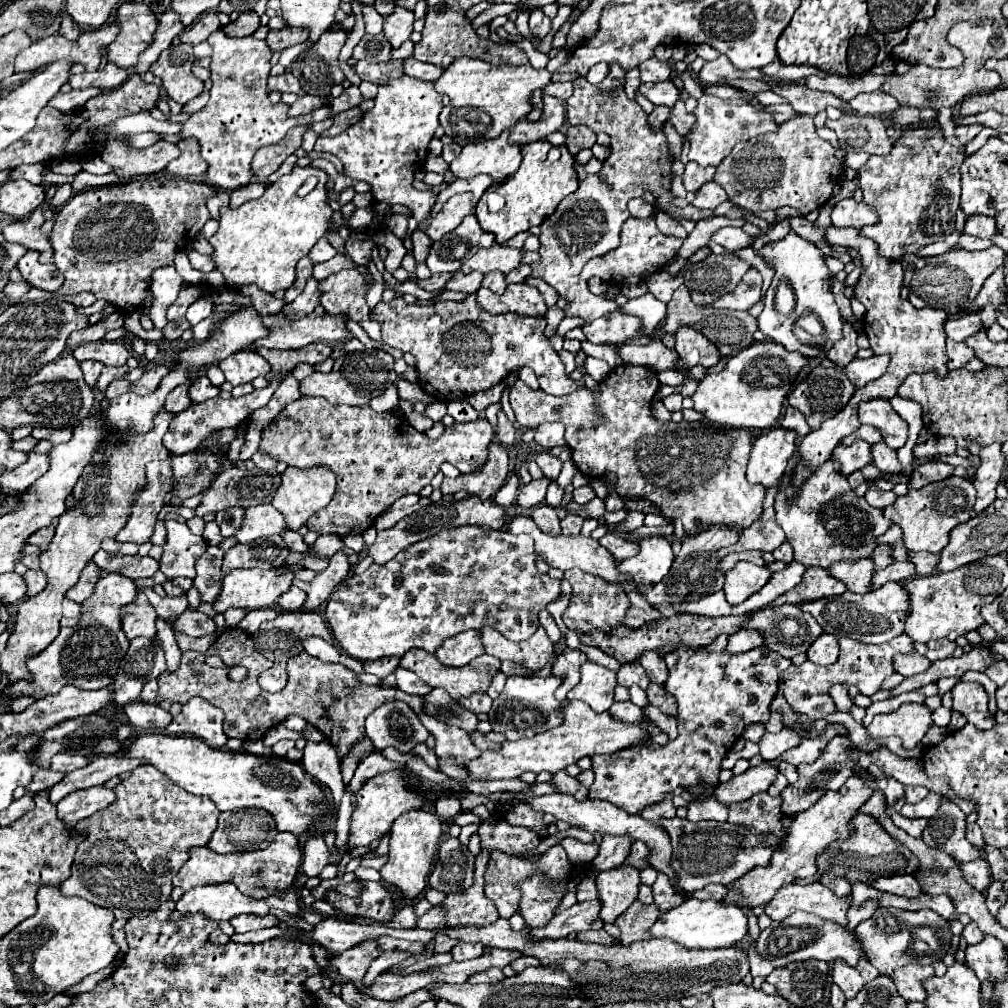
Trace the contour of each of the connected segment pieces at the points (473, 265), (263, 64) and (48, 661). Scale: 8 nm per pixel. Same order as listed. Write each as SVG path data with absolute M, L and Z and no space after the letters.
M492 245L488 249L478 249L468 261L464 261L462 263L462 273L470 273L470 271L480 271L480 273L502 271L506 275L508 271L512 271L514 267L520 265L522 257L524 257L522 249Z
M220 29L214 31L210 37L208 37L208 43L212 45L214 53L212 53L212 63L210 63L210 79L212 79L212 89L210 89L210 101L204 109L200 109L198 113L190 115L184 123L182 123L182 131L178 133L180 139L188 139L188 137L194 137L198 139L200 143L200 155L202 159L208 163L208 169L206 169L206 179L212 187L220 189L220 191L232 191L232 189L238 189L242 185L248 185L250 179L254 177L254 171L252 171L252 157L254 153L264 147L264 145L272 145L272 143L278 143L282 141L282 137L296 125L312 125L314 121L324 121L330 113L330 107L324 105L320 109L316 109L314 113L308 113L308 115L300 115L296 119L288 117L289 105L285 103L270 103L268 101L268 93L266 93L266 79L268 79L268 73L270 73L270 49L266 45L266 41L260 41L260 39L254 39L254 37L242 37L242 39L234 37L226 37Z
M100 571L94 595L84 603L88 607L88 615L80 617L80 623L72 627L62 627L60 635L54 639L50 647L28 659L26 667L32 675L32 683L20 679L18 683L10 683L4 687L14 697L30 695L34 699L56 695L64 685L74 685L78 689L102 689L110 685L110 677L118 671L122 657L128 651L128 639L120 627L120 607L132 603L136 597L136 585L132 579L118 571Z

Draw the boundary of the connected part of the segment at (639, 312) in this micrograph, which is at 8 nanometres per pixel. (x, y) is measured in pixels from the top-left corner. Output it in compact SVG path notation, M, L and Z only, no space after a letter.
M610 65L608 77L600 85L590 85L584 77L574 81L574 93L566 101L566 115L570 125L586 125L592 131L604 131L610 135L610 155L604 161L600 173L586 175L580 181L578 189L568 195L556 211L540 225L540 261L532 265L532 277L544 279L552 285L560 297L568 301L564 307L566 317L580 317L586 323L608 315L610 311L626 311L642 320L641 332L650 335L656 325L666 315L666 305L658 301L652 293L646 293L638 299L630 299L624 305L608 301L604 295L592 295L588 291L586 281L580 279L582 267L596 255L606 255L608 251L616 249L620 243L620 227L630 217L628 201L640 197L645 202L660 211L674 215L674 219L690 219L700 221L712 219L713 210L696 209L694 205L676 207L674 193L672 193L672 161L674 153L668 147L668 139L664 127L654 129L648 123L648 113L636 103L628 101L626 91L626 71L618 65Z

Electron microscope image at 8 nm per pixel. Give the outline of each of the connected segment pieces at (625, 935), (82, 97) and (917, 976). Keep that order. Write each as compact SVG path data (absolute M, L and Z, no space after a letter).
M634 901L621 916L615 921L620 929L620 943L630 945L639 940L651 939L650 925L660 917L660 909L652 905L642 905Z
M72 89L70 93L56 93L56 95L48 101L48 105L54 107L54 109L60 109L60 111L64 111L64 113L74 113L74 111L78 111L80 105L84 107L86 101L88 101L90 97L94 97L94 95L98 95L98 93L102 93L102 91L98 91L98 89L84 89L84 91Z
M906 965L896 969L896 973L892 975L898 993L906 999L906 1001L924 1001L926 999L926 989L922 987L922 983L926 979L930 979L934 975L934 967L932 965Z

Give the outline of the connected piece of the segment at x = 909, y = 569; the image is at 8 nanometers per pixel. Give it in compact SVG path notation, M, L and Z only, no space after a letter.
M894 561L894 563L892 563L892 565L888 565L886 569L876 571L876 573L874 573L872 583L874 583L874 589L878 589L878 587L882 587L882 585L884 585L884 583L888 583L888 581L904 583L904 581L912 579L914 575L916 575L914 563L910 563L910 561L906 561L906 563L898 563L898 561Z

